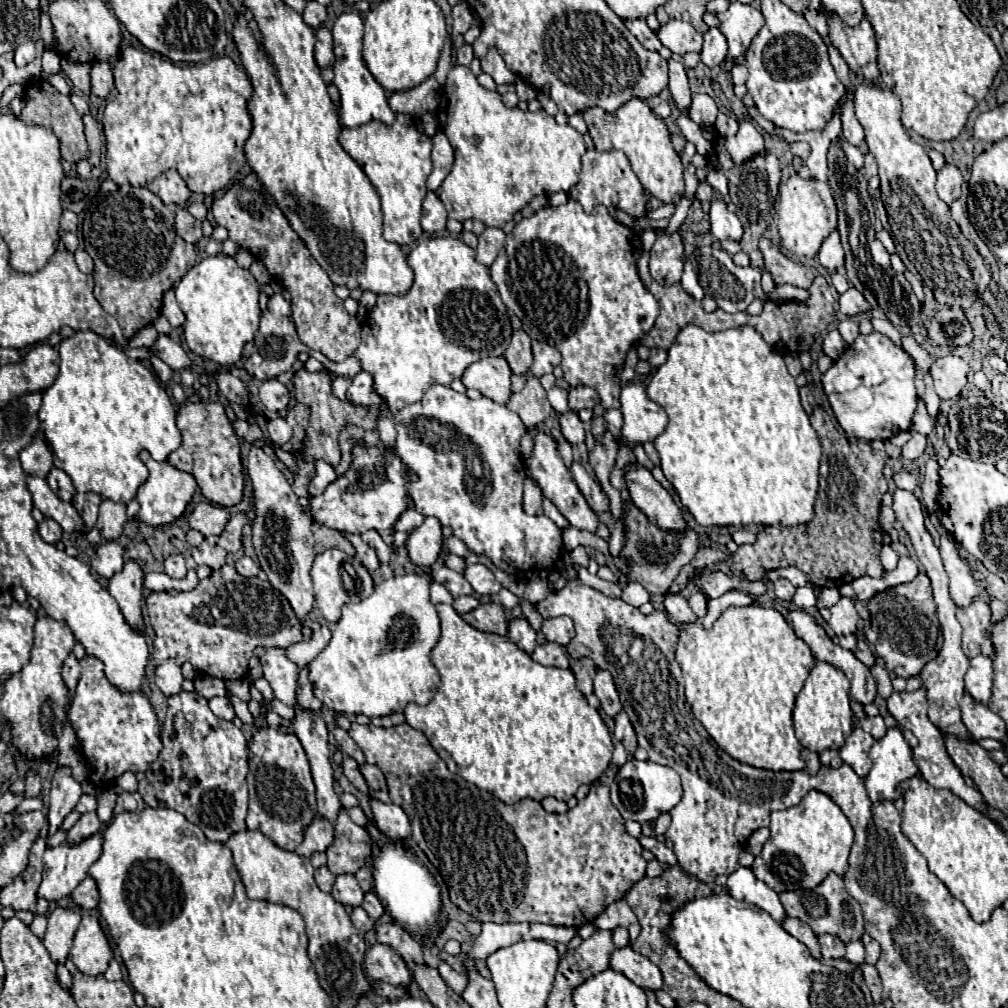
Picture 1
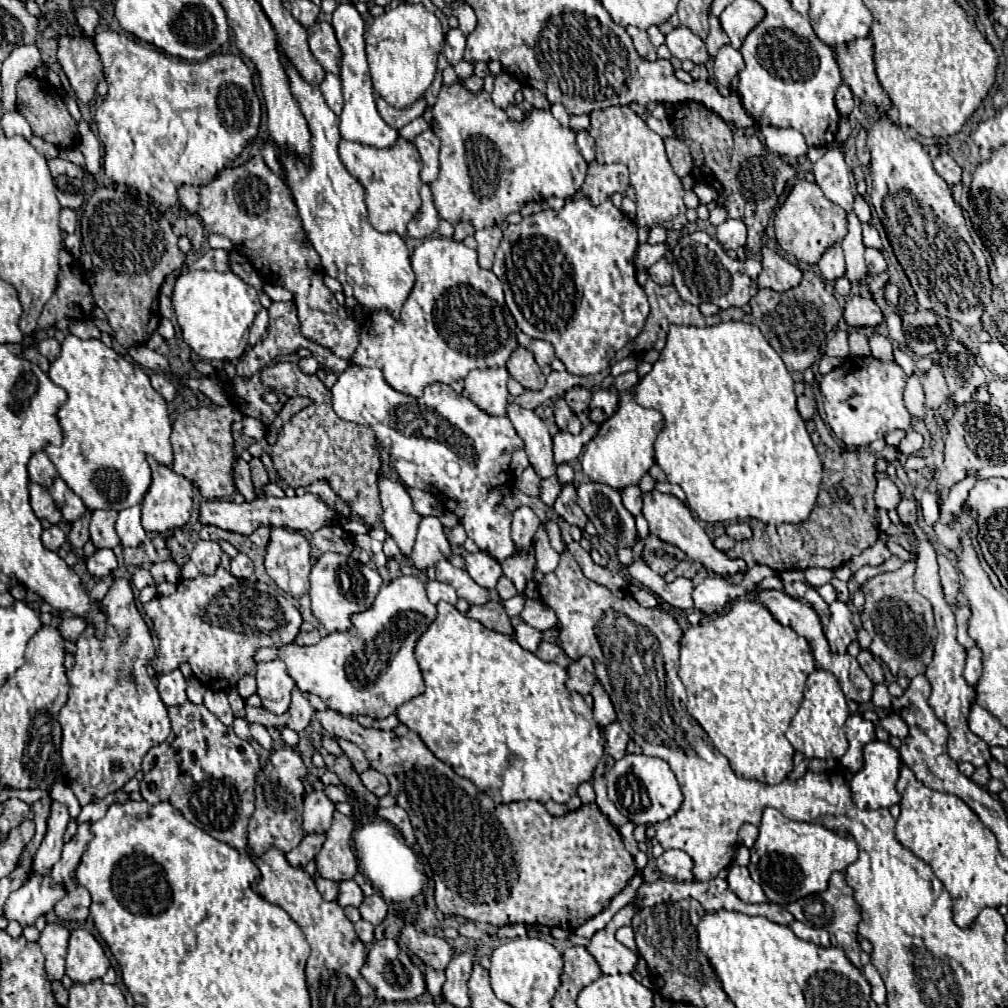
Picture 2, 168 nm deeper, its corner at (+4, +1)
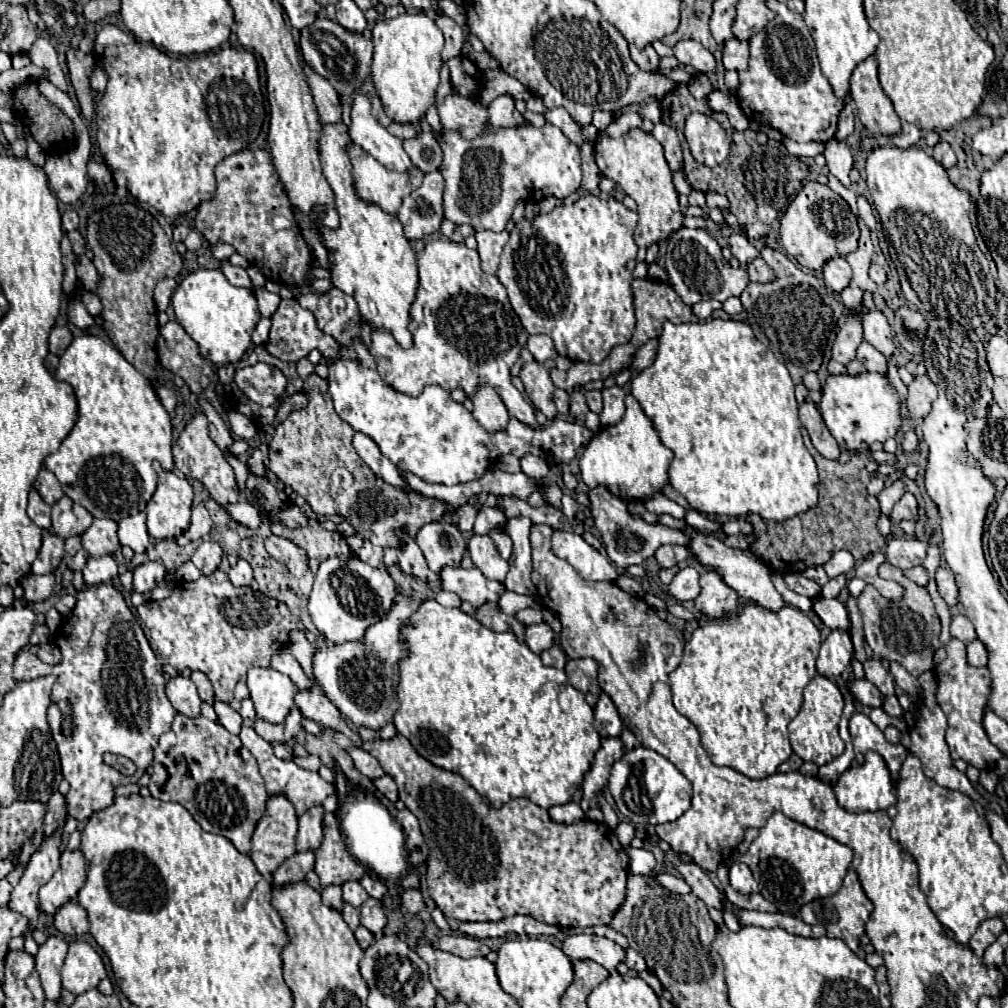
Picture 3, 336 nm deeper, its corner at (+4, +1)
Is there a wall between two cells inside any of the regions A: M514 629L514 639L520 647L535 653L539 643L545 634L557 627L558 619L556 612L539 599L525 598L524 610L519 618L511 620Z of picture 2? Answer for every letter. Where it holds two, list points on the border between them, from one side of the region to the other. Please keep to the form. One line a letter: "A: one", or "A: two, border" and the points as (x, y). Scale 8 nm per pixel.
A: two, border (518, 618), (521, 618), (529, 626), (537, 628), (544, 634)

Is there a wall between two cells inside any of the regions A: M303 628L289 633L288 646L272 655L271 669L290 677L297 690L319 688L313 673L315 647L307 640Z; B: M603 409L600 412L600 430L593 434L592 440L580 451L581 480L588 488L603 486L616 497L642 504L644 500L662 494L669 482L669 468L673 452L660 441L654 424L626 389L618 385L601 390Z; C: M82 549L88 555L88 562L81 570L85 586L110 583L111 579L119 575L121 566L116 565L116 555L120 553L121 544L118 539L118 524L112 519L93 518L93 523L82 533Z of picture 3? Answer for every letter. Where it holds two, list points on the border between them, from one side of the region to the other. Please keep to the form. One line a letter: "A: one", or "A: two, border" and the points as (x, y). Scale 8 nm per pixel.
A: two, border (287, 647), (289, 653), (299, 663), (303, 673), (313, 685)
B: two, border (628, 392), (624, 397), (624, 412), (621, 419), (612, 426), (603, 426), (601, 428)
C: two, border (115, 557), (110, 554), (103, 554), (88, 558)

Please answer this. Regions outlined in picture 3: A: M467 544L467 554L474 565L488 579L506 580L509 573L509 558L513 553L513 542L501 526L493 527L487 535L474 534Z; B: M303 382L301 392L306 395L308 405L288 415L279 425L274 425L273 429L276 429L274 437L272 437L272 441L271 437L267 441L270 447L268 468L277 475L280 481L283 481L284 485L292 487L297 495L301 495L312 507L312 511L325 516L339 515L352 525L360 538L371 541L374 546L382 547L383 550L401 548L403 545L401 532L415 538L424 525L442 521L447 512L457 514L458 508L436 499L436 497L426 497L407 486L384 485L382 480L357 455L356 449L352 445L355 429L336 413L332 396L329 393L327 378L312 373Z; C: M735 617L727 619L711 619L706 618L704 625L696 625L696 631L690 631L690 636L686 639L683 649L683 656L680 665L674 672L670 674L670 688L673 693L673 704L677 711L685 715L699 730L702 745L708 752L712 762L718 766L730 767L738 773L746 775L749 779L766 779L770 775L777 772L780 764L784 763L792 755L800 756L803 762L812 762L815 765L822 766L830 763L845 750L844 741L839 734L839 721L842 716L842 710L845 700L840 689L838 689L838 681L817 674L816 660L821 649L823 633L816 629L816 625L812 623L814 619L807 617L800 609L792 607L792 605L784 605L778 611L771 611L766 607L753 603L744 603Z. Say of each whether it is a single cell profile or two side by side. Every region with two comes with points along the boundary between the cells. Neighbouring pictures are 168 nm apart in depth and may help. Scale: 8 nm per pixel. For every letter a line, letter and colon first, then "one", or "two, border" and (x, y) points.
A: two, border (487, 533), (499, 554), (508, 561)
B: one
C: two, border (816, 673), (803, 688), (801, 706), (787, 724), (788, 740), (792, 751)

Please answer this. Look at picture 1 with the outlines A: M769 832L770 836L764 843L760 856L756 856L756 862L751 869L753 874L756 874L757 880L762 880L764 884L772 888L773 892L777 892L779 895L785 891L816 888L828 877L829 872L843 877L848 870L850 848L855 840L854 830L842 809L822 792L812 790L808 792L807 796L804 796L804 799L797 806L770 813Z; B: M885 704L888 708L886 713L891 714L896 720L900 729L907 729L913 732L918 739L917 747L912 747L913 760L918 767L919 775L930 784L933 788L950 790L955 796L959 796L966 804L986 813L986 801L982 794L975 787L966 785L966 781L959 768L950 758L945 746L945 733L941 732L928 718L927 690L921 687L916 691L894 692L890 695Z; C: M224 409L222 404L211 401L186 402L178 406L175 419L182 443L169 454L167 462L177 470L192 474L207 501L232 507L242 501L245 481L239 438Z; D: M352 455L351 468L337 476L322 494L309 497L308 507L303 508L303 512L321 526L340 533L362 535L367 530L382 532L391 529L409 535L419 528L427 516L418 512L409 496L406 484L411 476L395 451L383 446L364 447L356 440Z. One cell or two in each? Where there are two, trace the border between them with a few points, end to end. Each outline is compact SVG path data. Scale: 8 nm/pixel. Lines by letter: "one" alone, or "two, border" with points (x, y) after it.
A: one
B: one
C: one
D: two, border (408, 494), (406, 496), (407, 506), (395, 520), (392, 529)

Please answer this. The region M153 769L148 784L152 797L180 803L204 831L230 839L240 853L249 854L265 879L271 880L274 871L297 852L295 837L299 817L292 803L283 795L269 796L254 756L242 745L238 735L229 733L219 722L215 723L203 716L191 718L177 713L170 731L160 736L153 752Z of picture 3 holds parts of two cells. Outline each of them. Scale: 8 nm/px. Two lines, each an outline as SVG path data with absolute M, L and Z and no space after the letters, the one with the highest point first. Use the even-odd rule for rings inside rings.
M177 713L170 731L160 736L159 744L153 752L153 769L148 784L152 797L180 803L204 831L227 837L243 855L250 853L252 836L266 812L269 794L256 759L242 745L238 735L229 733L219 722L215 723L203 716L191 718Z
M283 795L269 796L266 802L266 812L255 827L249 853L256 869L265 879L271 880L274 871L297 852L295 837L298 832L298 818L292 803L286 797Z

